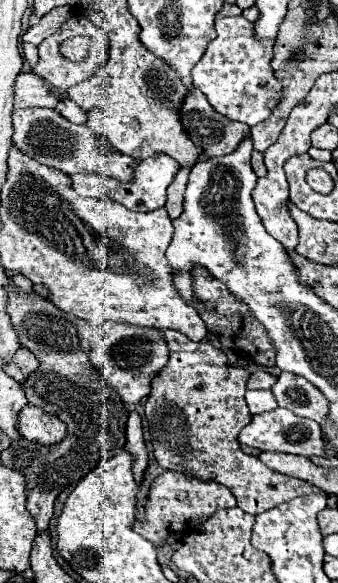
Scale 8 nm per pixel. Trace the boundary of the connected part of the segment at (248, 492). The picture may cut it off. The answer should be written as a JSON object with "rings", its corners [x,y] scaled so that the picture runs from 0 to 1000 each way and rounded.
{"rings":[[[479,564],[503,595],[497,626],[456,647],[432,688],[450,767],[485,804],[568,811],[604,825],[645,825],[704,856],[704,870],[740,883],[811,873],[852,856],[947,846],[941,835],[793,804],[763,784],[728,780],[704,763],[710,739],[746,712],[722,688],[740,636],[680,630],[669,605],[621,588],[574,588],[527,568]]]}

